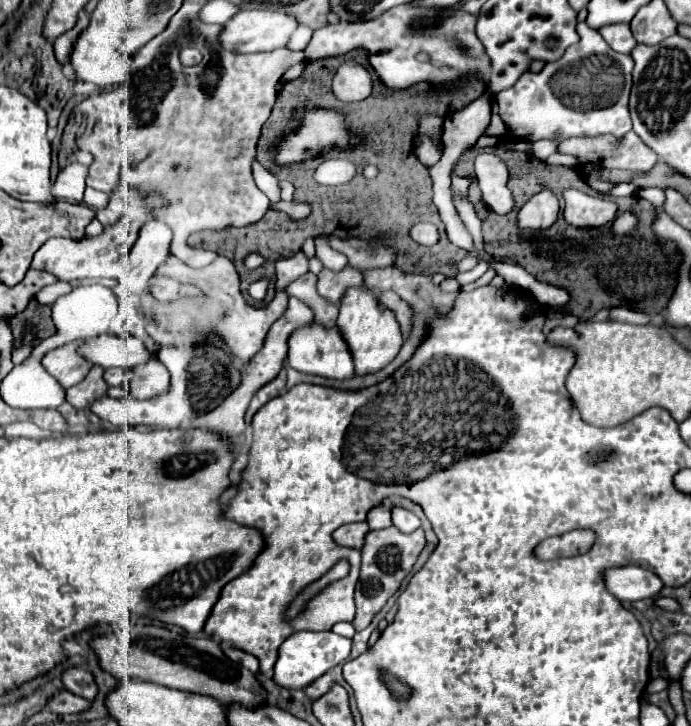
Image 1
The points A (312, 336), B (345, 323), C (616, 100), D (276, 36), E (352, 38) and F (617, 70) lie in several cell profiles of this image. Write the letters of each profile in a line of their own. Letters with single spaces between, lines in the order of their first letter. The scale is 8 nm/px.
A
B
C F
D
E

